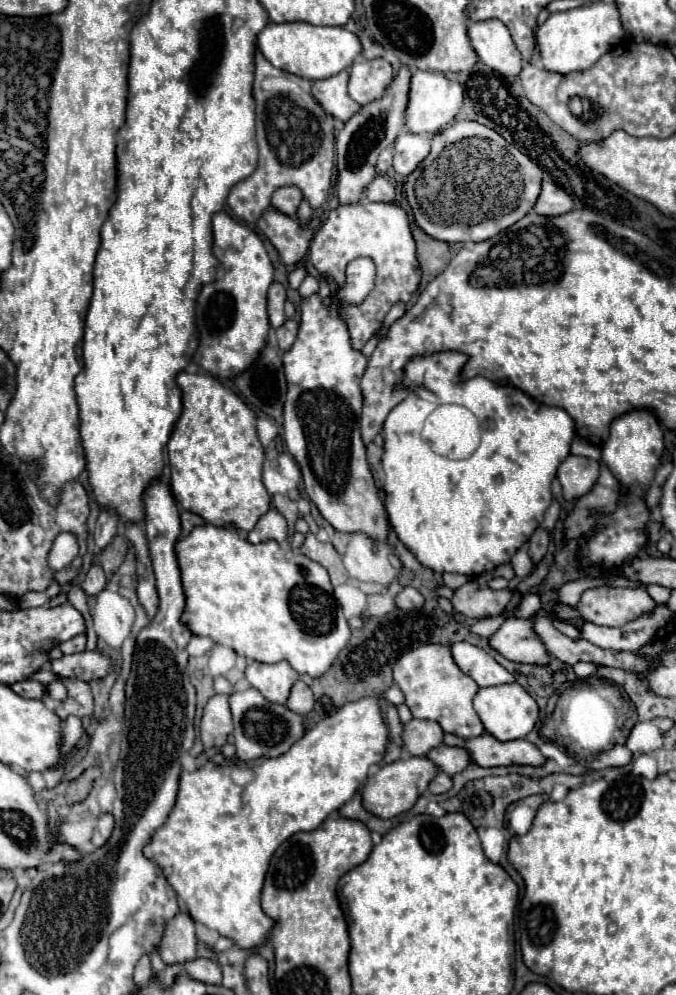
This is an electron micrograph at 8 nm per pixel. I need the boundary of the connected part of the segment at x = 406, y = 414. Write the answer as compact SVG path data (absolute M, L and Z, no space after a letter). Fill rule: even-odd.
M441 351L407 361L399 383L399 387L407 391L407 397L391 409L383 423L385 445L381 465L385 471L385 509L399 541L421 565L433 569L435 573L449 571L477 577L479 573L493 571L497 565L509 563L517 549L523 547L523 543L543 521L543 513L551 505L551 481L555 479L561 461L569 455L575 429L573 419L563 409L541 405L513 385L495 383L481 375L461 379L467 359L469 357L459 351ZM415 387L431 391L437 397L437 403L421 399L415 393ZM443 403L467 407L481 423L481 445L469 459L453 461L441 457L433 453L429 441L421 437L425 415Z

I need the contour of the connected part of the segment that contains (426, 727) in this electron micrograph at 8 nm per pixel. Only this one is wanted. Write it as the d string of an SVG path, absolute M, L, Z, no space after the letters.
M411 719L409 723L405 723L405 731L403 731L403 743L405 749L411 755L425 755L429 749L441 745L441 737L443 737L443 729L441 725L437 725L435 721L423 721L423 719Z

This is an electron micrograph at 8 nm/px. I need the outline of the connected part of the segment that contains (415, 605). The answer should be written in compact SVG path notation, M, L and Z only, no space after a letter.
M403 587L403 591L395 597L395 605L399 609L405 609L405 611L411 611L411 609L419 609L423 607L423 595L415 589L415 587Z

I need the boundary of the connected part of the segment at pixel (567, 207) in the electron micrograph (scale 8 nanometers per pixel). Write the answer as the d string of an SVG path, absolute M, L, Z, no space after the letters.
M543 181L543 191L533 211L545 217L553 217L553 215L569 213L571 209L573 209L573 199L563 189L559 189L553 181Z

